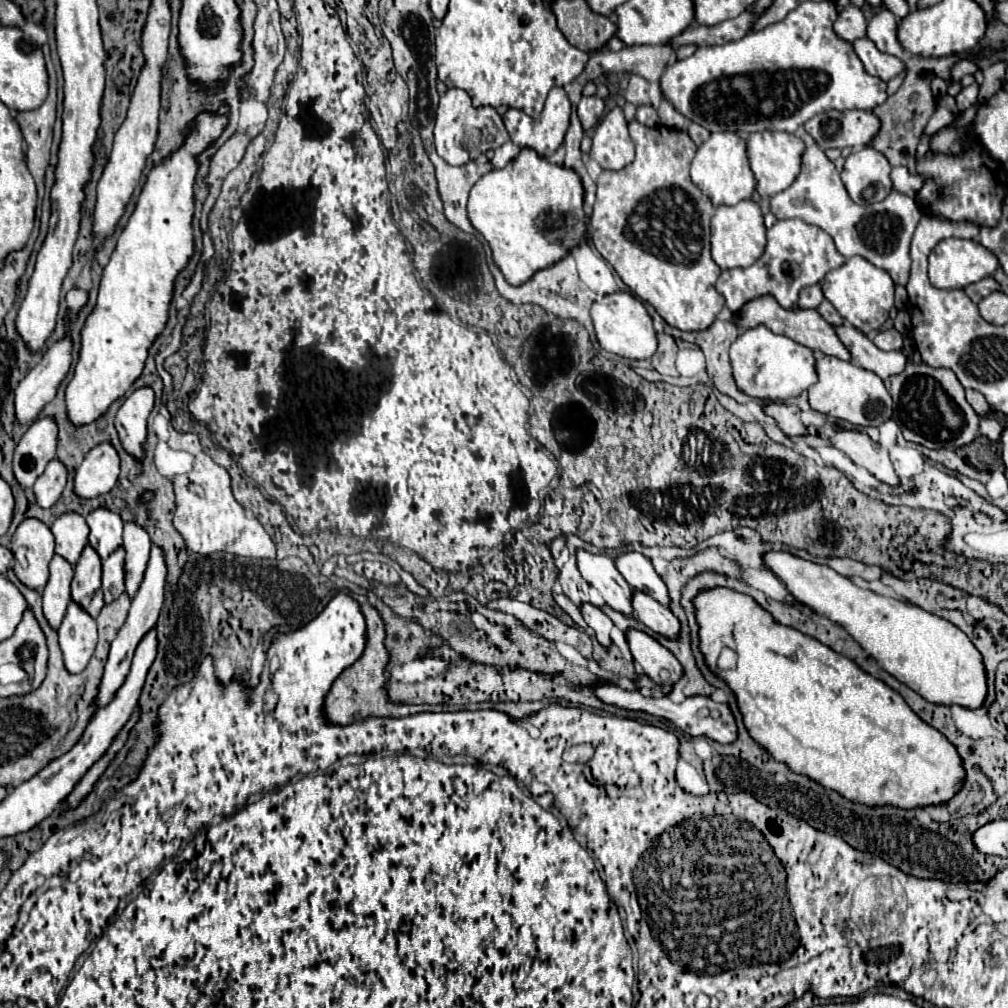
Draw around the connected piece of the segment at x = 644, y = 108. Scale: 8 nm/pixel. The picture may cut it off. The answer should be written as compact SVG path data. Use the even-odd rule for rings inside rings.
M640 105L636 109L636 121L642 125L648 125L648 127L654 127L654 125L658 125L658 113L652 105Z

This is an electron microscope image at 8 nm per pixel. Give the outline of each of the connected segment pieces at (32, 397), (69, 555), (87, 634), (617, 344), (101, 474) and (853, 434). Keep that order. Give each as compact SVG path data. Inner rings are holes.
M64 335L60 341L56 341L48 347L42 361L16 387L16 417L18 417L18 423L32 423L38 417L38 413L44 409L44 405L54 399L62 379L66 379L66 375L70 371L70 365L72 365L72 339L70 339L70 335Z
M62 513L52 523L52 533L56 537L56 553L62 555L68 563L76 565L82 555L84 545L88 543L88 525L80 513Z
M72 601L66 609L58 635L66 669L70 673L80 673L88 665L96 647L96 621Z
M616 291L612 295L604 295L592 303L592 321L596 329L598 343L604 351L616 353L626 359L650 359L656 353L658 341L656 331L652 327L652 317L638 297L628 291Z
M102 443L90 449L84 457L84 463L78 467L74 477L74 491L80 497L98 497L108 493L118 479L120 473L120 457L114 445Z
M840 429L830 437L830 443L838 451L846 453L856 465L866 467L882 483L892 485L892 487L898 485L898 477L892 469L888 451L880 447L876 441L872 441L864 431Z

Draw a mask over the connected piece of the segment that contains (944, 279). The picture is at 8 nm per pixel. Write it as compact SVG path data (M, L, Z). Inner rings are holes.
M950 237L940 241L932 253L930 253L930 283L934 287L940 289L962 289L970 283L976 283L984 277L990 277L998 267L998 259L994 257L994 253L990 253L990 249L986 249L984 245L980 245L978 241L972 239L958 239L958 237Z

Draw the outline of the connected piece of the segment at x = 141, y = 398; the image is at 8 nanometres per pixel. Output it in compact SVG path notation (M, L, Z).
M140 387L120 405L114 425L124 449L136 459L144 457L142 443L146 441L146 419L154 407L152 387Z

